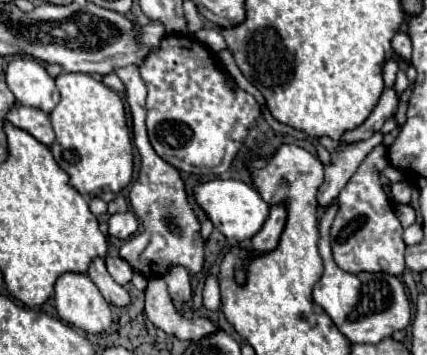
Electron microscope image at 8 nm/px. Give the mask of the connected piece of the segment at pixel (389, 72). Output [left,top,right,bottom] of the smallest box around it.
[383,58,399,86]

